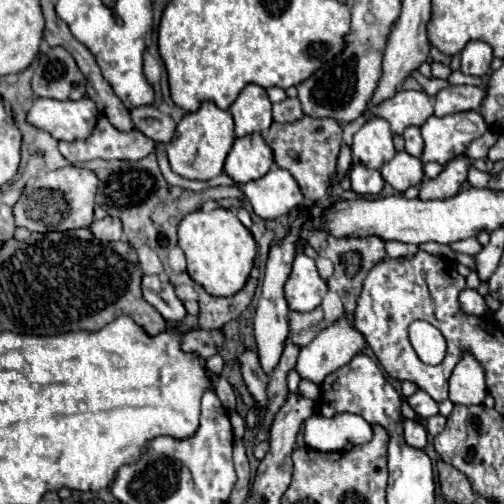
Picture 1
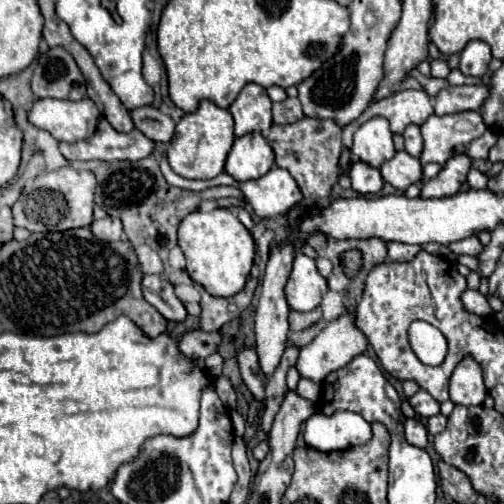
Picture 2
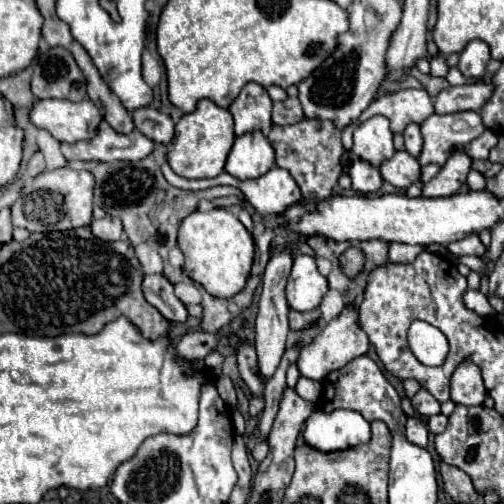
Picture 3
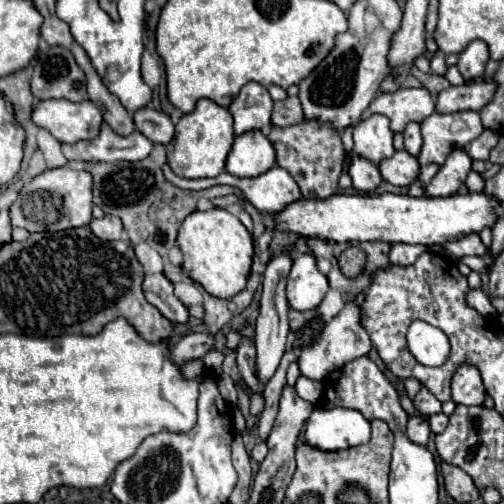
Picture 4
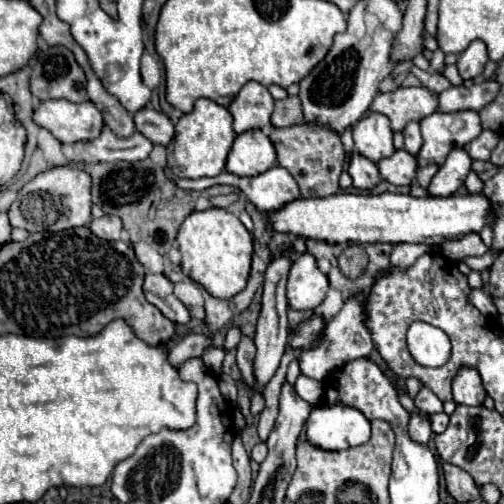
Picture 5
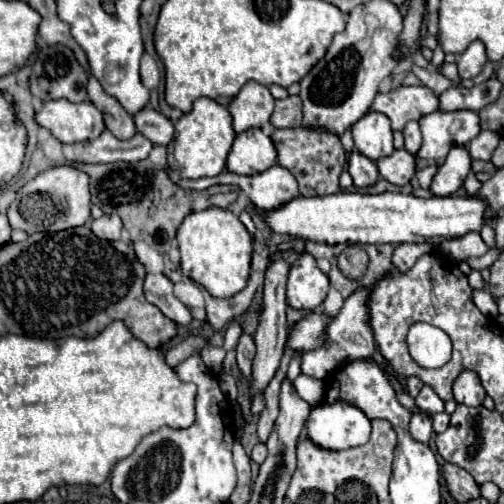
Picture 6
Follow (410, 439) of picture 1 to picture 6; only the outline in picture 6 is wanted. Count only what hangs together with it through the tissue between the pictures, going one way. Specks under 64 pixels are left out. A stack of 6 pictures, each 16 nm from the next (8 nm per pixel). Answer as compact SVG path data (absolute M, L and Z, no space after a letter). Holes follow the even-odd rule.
M414 414L412 420L410 420L410 436L416 440L416 442L422 442L426 444L432 436L432 420L428 414Z

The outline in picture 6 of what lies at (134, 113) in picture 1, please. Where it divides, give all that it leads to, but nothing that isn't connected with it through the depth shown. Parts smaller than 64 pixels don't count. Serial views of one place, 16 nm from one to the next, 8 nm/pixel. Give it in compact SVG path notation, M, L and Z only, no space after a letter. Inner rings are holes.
M142 108L140 112L136 112L134 122L136 130L154 144L166 146L174 136L174 124L162 112L156 112L152 108Z

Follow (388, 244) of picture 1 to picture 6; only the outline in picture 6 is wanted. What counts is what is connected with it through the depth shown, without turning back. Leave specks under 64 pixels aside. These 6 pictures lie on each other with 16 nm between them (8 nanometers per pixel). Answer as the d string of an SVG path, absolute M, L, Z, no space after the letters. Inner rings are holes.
M398 244L392 254L392 264L400 268L400 272L406 272L422 254L428 254L430 250L434 250L430 244Z

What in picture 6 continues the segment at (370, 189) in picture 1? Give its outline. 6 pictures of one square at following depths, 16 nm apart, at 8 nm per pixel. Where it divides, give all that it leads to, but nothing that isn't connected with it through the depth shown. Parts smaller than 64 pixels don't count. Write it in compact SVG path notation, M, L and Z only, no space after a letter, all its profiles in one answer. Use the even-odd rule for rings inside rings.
M352 152L348 158L348 172L354 180L356 188L370 188L380 180L380 172L372 160L360 156L360 152Z

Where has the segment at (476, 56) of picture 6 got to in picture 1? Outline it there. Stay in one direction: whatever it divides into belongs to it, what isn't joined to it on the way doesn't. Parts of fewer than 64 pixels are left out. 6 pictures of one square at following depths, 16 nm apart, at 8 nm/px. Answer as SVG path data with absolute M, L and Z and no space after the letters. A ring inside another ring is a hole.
M468 42L460 54L462 58L462 72L472 76L484 76L490 70L490 62L494 58L492 46L486 42Z

